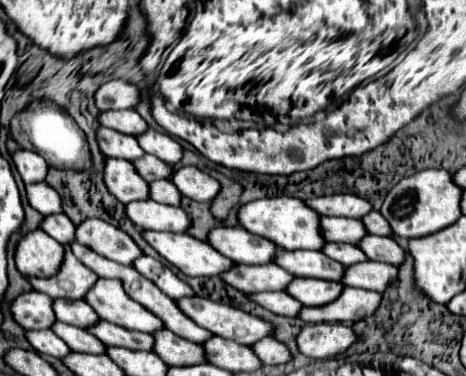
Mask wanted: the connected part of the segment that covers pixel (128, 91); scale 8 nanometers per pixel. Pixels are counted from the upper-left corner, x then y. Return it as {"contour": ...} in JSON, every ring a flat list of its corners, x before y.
{"contour":[[121,79,107,81,95,91,95,105,101,111,131,109,137,105,137,101,139,101,139,89]]}

